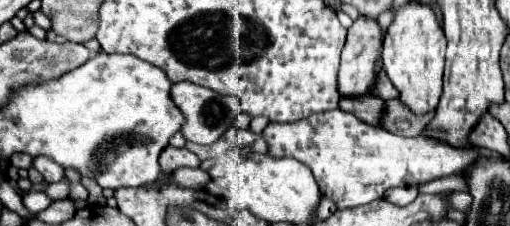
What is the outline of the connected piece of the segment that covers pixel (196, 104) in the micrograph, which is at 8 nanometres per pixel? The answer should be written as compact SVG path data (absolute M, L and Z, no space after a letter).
M188 81L172 85L170 97L184 115L184 125L180 127L180 133L192 143L204 143L204 145L214 143L234 125L236 115L240 115L240 101L236 97L218 95L206 87L200 87L200 85L188 83Z

